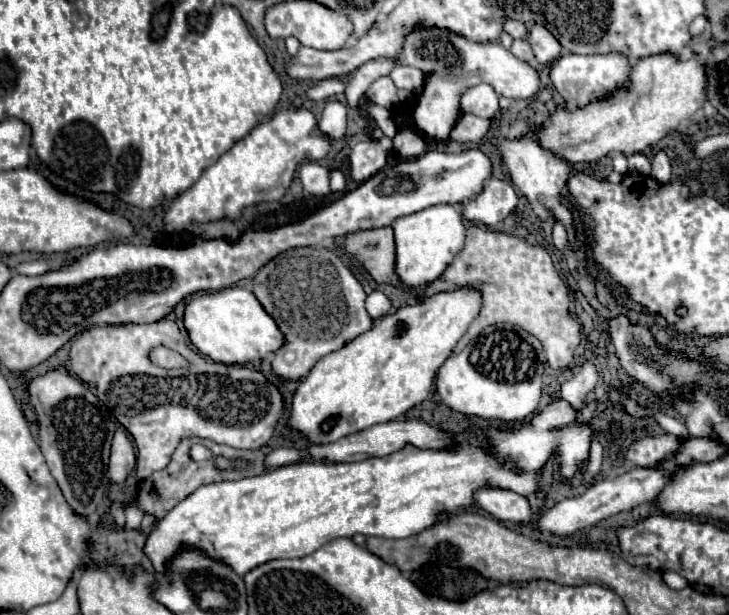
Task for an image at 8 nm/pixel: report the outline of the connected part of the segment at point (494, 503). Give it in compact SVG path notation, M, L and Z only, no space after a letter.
M480 487L474 491L474 503L482 511L490 513L492 517L500 521L518 521L528 523L530 521L530 505L526 497L500 487Z

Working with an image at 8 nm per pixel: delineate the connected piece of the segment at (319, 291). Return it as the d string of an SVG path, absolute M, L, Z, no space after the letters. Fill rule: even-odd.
M304 247L282 253L254 277L254 295L286 335L284 349L272 361L272 371L284 379L306 377L320 357L338 351L374 325L364 309L362 285L328 249Z

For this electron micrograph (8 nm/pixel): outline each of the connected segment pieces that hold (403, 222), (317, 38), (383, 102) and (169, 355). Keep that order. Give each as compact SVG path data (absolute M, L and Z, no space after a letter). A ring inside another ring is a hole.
M432 205L420 213L396 219L392 227L396 235L396 273L408 287L436 281L464 247L466 227L460 209L454 205Z
M288 1L284 5L276 5L266 13L266 31L268 35L286 35L296 37L300 45L320 49L320 51L336 51L342 49L352 33L352 23L348 17L340 17L340 13L332 13L332 9L324 9L324 5L316 5L316 1Z
M382 77L378 81L374 81L370 85L370 89L366 91L366 97L386 109L392 109L398 103L398 95L396 95L396 85L392 83L390 77Z
M156 347L152 351L152 361L164 369L174 369L174 367L184 367L188 365L186 359L182 359L180 353L172 351L172 349L166 349L166 347Z

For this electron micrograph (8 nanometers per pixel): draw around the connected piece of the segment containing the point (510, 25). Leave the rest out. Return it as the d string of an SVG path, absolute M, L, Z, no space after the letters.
M508 19L508 21L506 21L504 31L506 31L508 35L512 35L514 39L526 39L526 35L528 35L526 25L524 25L522 21L514 21L514 19Z

